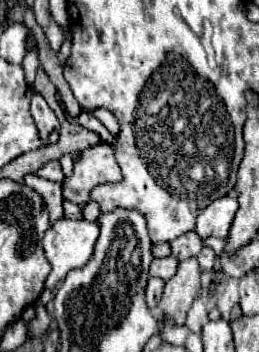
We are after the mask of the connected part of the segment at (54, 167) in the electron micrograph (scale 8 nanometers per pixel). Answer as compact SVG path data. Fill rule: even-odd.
M49 161L49 163L45 163L35 175L37 175L37 177L43 177L43 179L49 179L49 181L55 181L55 183L61 183L61 181L65 179L59 161Z

